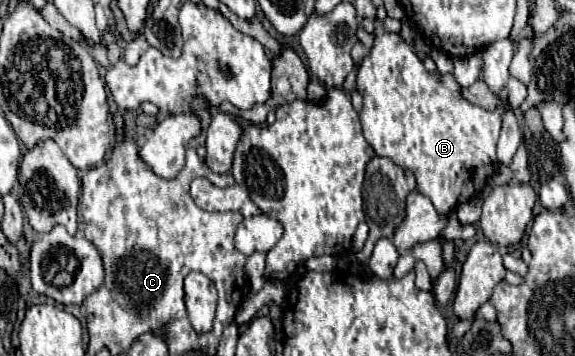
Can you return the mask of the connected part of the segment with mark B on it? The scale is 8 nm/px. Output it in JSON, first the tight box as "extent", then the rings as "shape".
{"extent":[357,19,509,217],"shape":[[[375,19],[373,35],[373,47],[357,71],[357,91],[363,95],[363,109],[359,113],[363,135],[377,155],[389,157],[399,167],[411,169],[417,179],[417,191],[429,197],[437,213],[445,217],[461,203],[477,197],[487,185],[487,179],[499,171],[495,145],[499,139],[503,113],[509,103],[501,103],[497,109],[487,111],[467,101],[451,73],[429,73],[423,67],[423,61],[415,55],[413,47],[405,43],[401,35],[389,33],[381,19]]]}

